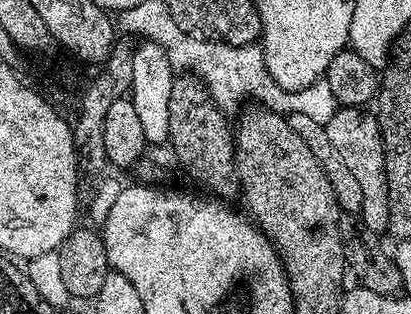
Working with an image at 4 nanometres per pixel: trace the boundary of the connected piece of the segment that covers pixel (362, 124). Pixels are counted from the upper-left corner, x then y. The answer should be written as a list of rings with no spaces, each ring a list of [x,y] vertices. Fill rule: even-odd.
[[[344,106],[335,110],[334,115],[324,125],[328,132],[328,141],[340,160],[352,172],[356,184],[360,184],[362,208],[360,219],[364,226],[376,235],[385,235],[388,231],[388,180],[386,179],[386,153],[382,143],[382,133],[377,113],[361,106]]]

